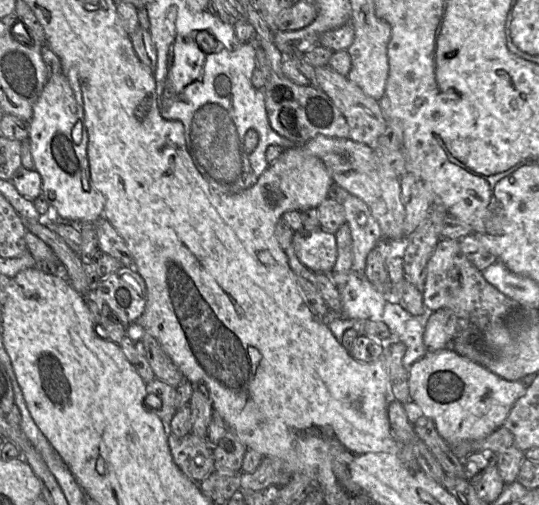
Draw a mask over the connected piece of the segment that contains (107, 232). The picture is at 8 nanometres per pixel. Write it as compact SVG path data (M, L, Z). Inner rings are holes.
M105 217L95 221L98 248L110 256L118 259L123 266L134 269L133 257L124 239Z

